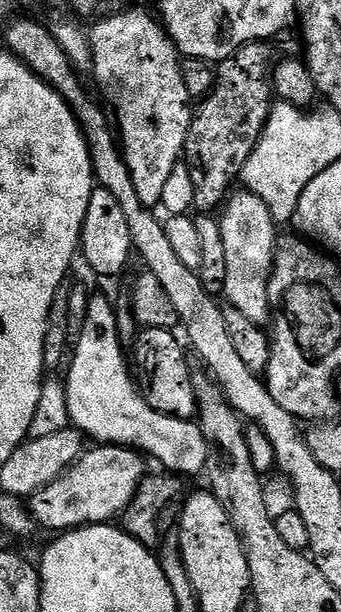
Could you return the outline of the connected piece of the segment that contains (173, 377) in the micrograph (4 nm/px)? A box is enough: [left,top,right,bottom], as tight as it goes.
[133,328,199,421]

